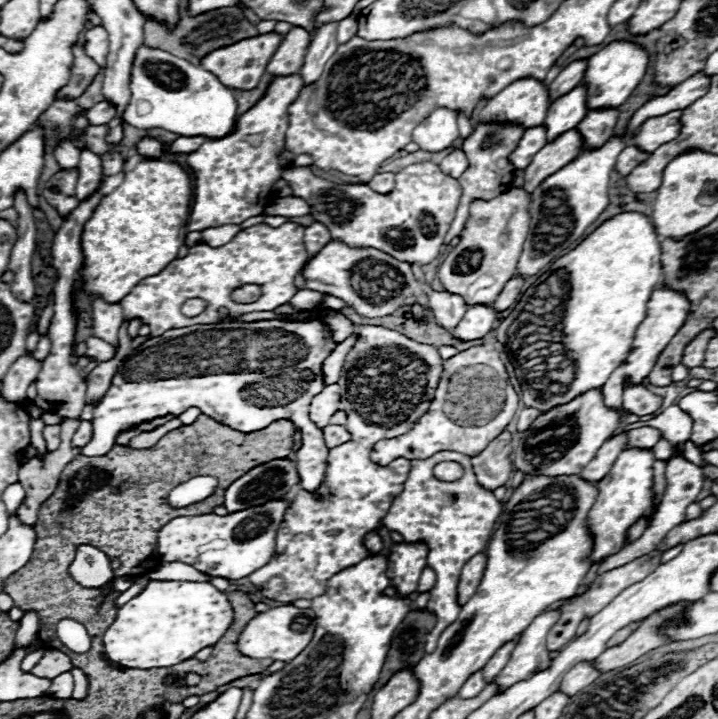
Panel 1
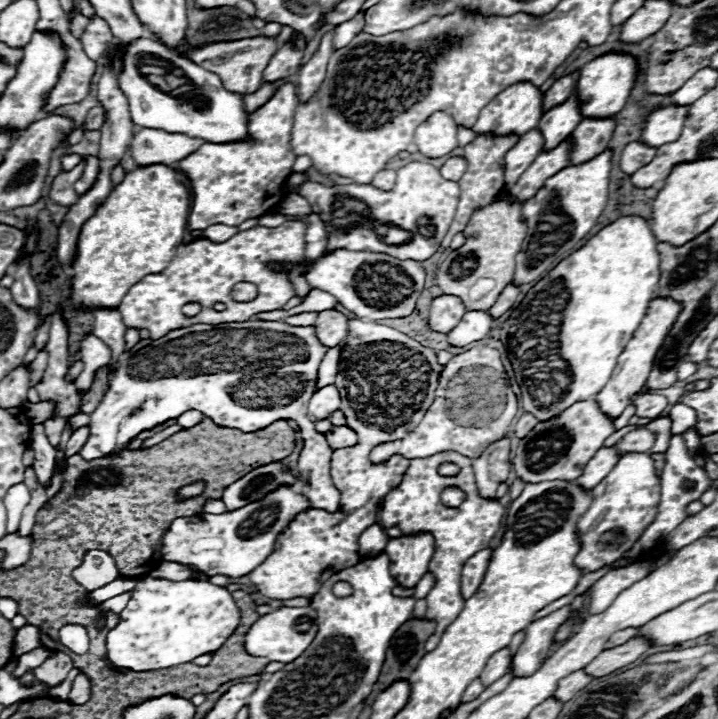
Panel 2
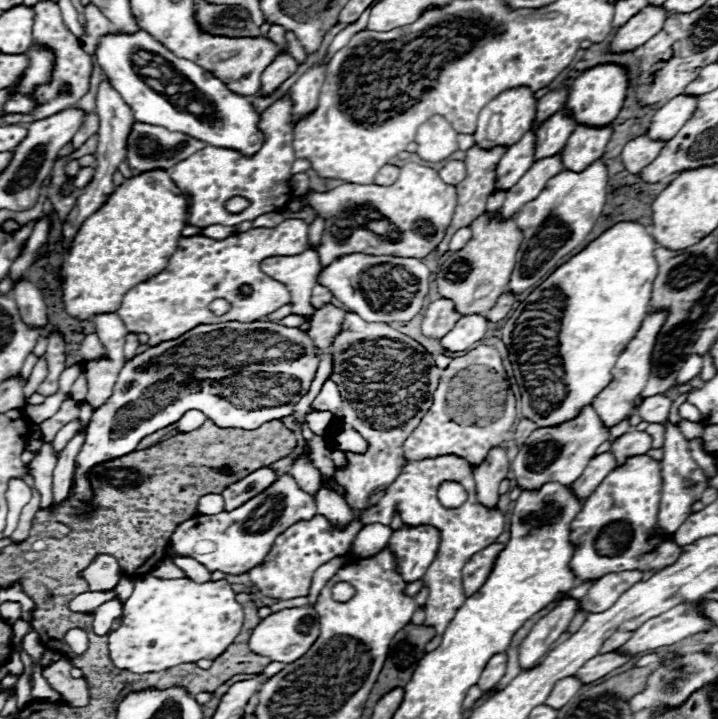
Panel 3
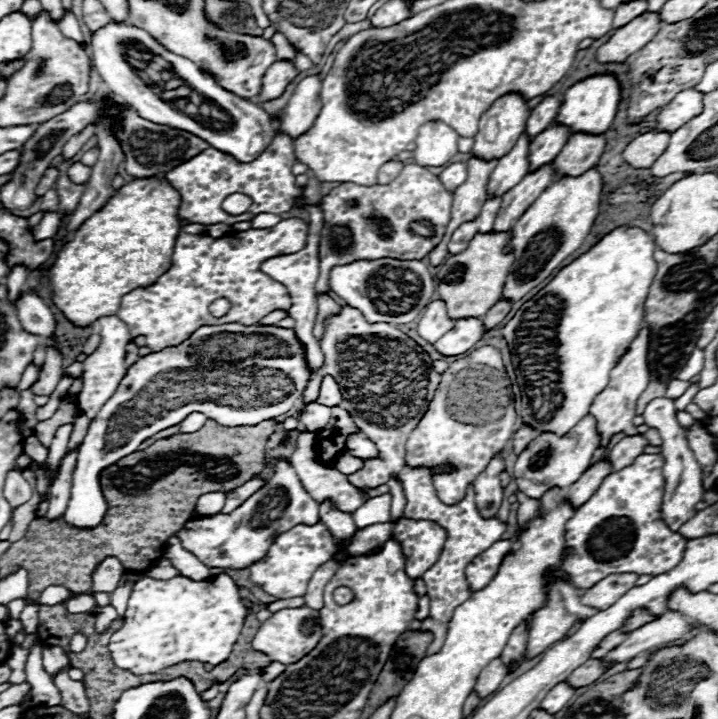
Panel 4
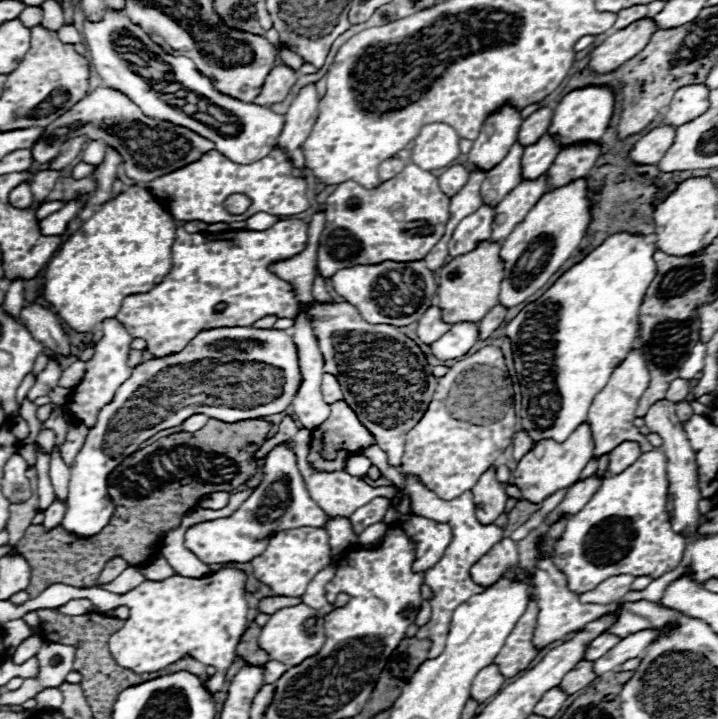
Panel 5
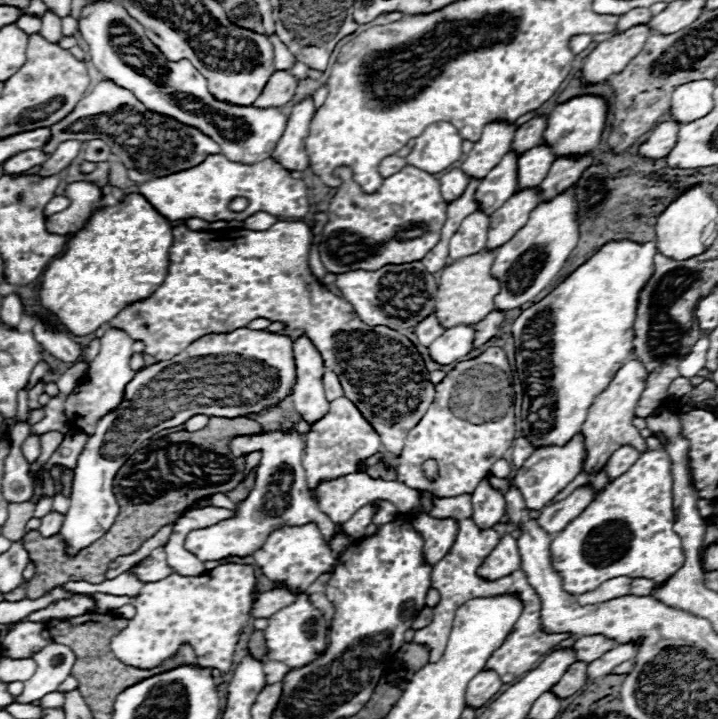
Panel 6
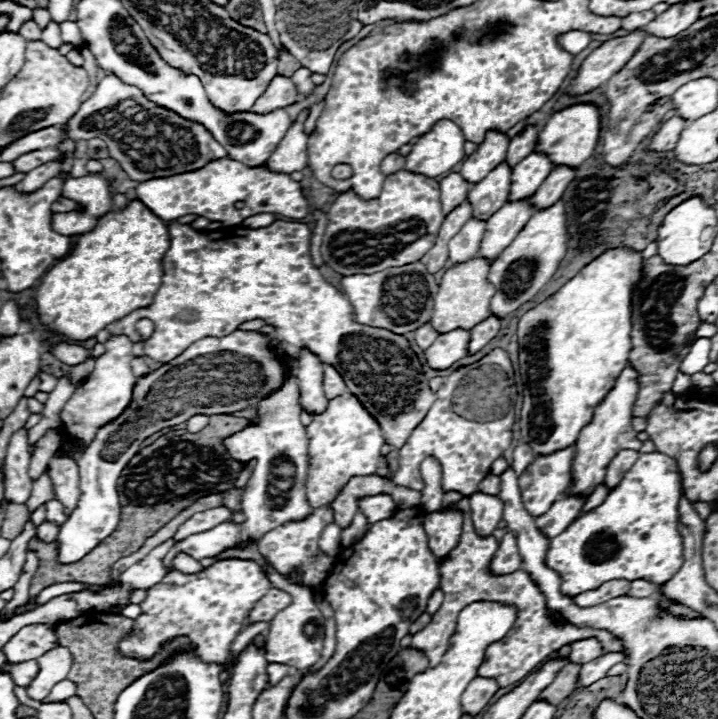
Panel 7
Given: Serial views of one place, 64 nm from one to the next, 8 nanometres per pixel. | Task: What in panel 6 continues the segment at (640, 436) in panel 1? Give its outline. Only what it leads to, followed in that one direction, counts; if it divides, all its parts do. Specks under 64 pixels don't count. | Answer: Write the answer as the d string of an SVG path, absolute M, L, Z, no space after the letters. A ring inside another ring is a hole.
M622 446L622 448L618 448L618 450L610 456L610 460L608 460L608 464L606 464L608 480L612 482L612 478L622 476L638 458L640 458L640 452L638 452L636 448L632 448L632 446Z

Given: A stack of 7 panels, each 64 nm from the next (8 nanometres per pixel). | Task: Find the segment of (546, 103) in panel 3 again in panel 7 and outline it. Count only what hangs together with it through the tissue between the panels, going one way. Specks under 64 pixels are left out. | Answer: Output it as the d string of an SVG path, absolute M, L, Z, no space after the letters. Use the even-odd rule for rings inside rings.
M526 126L524 132L520 132L510 140L508 156L506 156L506 160L510 162L510 168L514 168L518 162L522 162L522 158L526 158L526 154L534 150L536 140L538 140L538 128L534 126Z

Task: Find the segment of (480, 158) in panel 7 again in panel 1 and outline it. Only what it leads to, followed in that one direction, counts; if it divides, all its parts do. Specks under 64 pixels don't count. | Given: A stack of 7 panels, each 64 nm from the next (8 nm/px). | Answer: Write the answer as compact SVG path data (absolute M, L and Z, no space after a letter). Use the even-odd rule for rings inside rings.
M522 78L496 94L478 114L478 122L518 122L530 128L544 122L548 108L548 88L534 78Z

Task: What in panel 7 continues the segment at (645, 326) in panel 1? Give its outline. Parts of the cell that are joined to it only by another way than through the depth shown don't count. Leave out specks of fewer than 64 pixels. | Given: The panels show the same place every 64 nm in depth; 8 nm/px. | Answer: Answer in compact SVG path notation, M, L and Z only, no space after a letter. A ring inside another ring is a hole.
M626 366L626 370L622 370L622 374L618 376L616 386L602 400L602 406L596 408L594 420L586 426L586 430L580 432L576 442L578 454L574 456L574 478L572 478L572 484L566 488L566 496L574 496L574 494L590 496L594 488L604 482L606 468L612 462L614 454L618 454L618 450L624 450L624 448L638 450L642 446L642 442L636 438L638 432L632 428L632 404L638 392L636 376L638 372L632 366Z

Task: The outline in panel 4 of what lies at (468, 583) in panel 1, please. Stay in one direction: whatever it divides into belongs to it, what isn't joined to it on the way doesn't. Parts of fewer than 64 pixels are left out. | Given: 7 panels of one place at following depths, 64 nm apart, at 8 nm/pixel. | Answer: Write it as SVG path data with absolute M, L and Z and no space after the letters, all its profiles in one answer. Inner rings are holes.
M498 540L490 550L482 552L470 566L466 566L466 578L470 582L470 588L482 590L484 586L490 584L490 580L496 576L502 560L512 552L512 542L510 540Z

